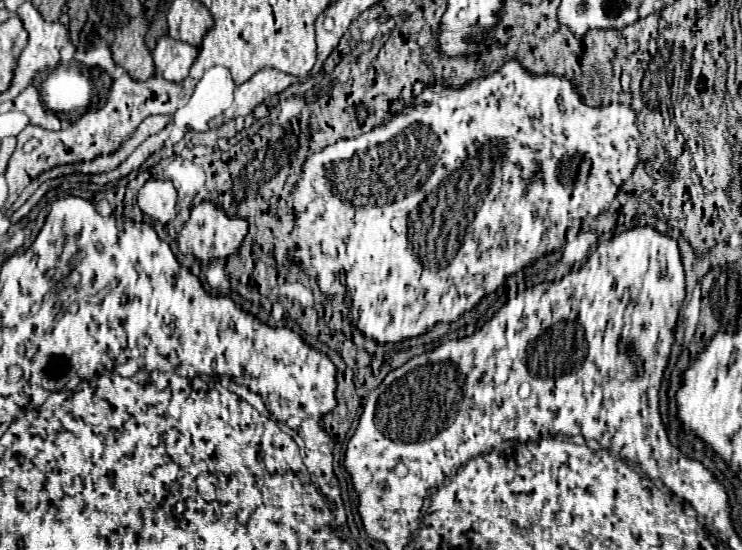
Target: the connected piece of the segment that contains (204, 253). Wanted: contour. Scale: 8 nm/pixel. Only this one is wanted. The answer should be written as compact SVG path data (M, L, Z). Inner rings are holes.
M201 202L191 208L189 222L183 226L179 236L179 250L183 254L193 254L199 260L213 260L213 258L227 258L229 254L237 252L243 236L247 234L247 222L245 220L231 220L227 214L219 208L215 208L211 202Z

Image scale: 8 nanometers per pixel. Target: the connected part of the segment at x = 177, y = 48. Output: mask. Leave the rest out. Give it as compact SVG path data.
M161 36L153 50L155 68L169 82L183 82L195 58L197 58L195 46L181 40L173 40L169 36Z

